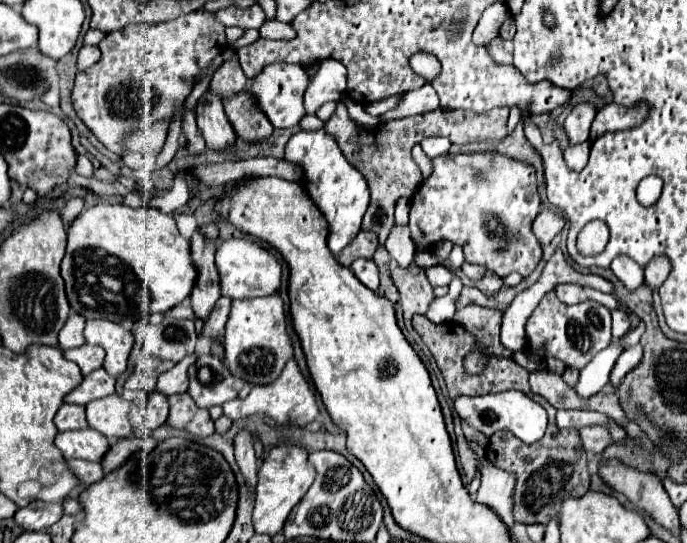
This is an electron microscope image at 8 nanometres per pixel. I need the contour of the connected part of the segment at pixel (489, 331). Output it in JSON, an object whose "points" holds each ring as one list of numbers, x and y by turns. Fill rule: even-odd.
{"points":[[469,305,455,313,455,321,477,337,487,355,491,353,497,357,511,357,511,351,505,349,499,341,499,329,501,329,499,311,485,309,479,305]]}

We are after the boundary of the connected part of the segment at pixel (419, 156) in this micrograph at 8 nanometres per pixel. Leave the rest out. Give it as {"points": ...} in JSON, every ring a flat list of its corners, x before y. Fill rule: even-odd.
{"points":[[415,145,411,153,413,161,415,161,422,173,423,179,426,179,433,171,431,159,429,159,429,157,424,153,423,149,421,149,421,145]]}

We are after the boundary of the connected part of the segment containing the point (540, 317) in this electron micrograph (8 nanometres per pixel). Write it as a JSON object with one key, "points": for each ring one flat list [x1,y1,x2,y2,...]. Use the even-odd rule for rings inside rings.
{"points":[[549,291,529,317,525,329,531,347,539,347,541,343,545,343,547,357,559,357,565,365,583,369,583,365,589,363,595,353,599,353,611,343,611,313,597,301,581,301,575,305,567,305,557,299,555,291]]}

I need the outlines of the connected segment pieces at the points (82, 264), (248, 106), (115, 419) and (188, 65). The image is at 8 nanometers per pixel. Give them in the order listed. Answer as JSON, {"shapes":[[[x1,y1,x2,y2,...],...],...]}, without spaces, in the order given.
{"shapes":[[[99,203,89,207,67,229,67,253,61,277,71,307,87,319,135,323,151,313,167,313,193,291,197,269,185,239,171,215,159,209]],[[239,93,235,97,227,97,223,101,225,115,235,129,235,135,249,143,263,143,271,133,273,125,255,109,255,101,251,101,249,93]],[[111,395,99,401,91,401,87,405,87,421,93,429,109,437,111,441,131,437,133,425,129,421,129,411,133,403,123,395]],[[201,9,155,25,127,25,109,33,99,43,99,49,101,59,77,73,73,107,81,121,109,151,121,157,121,137,137,133,139,127,157,121,171,123,177,113,183,115,187,153,199,155,205,151,205,141,195,123,195,111,187,111,185,101,203,67,227,49,225,25,221,25,213,13]]]}

